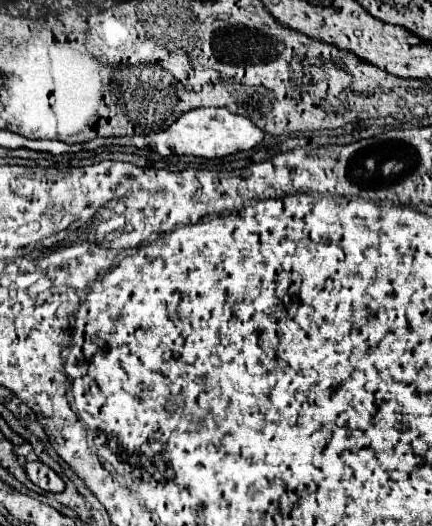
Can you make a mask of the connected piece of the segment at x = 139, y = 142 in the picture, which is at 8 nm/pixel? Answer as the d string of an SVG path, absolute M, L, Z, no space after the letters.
M196 108L188 114L182 114L178 122L174 122L168 130L150 134L150 136L130 136L130 138L116 138L116 144L128 144L136 148L150 146L160 156L172 156L172 154L192 154L202 158L224 158L240 150L250 150L258 146L264 140L264 130L260 130L252 120L232 114L226 108Z

